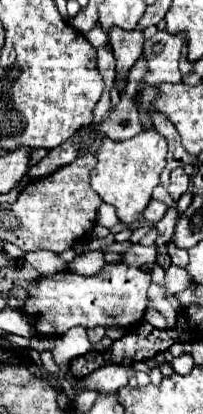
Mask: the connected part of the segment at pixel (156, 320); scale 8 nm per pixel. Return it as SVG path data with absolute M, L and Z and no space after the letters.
M149 307L149 309L147 309L147 313L145 313L145 321L151 323L153 327L157 327L157 329L165 329L165 327L167 327L167 319L165 319L165 315L157 311L155 307Z

